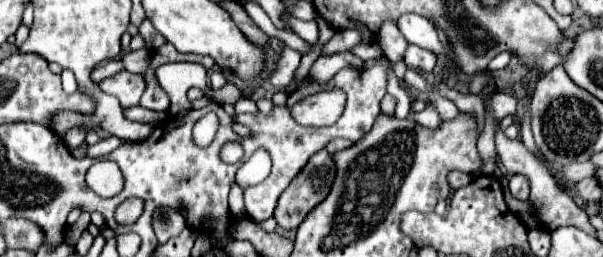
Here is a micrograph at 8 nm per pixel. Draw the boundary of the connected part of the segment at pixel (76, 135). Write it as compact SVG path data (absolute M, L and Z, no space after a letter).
M75 127L70 129L66 135L63 137L63 142L66 147L72 151L74 148L77 148L85 141L86 132L81 128Z

